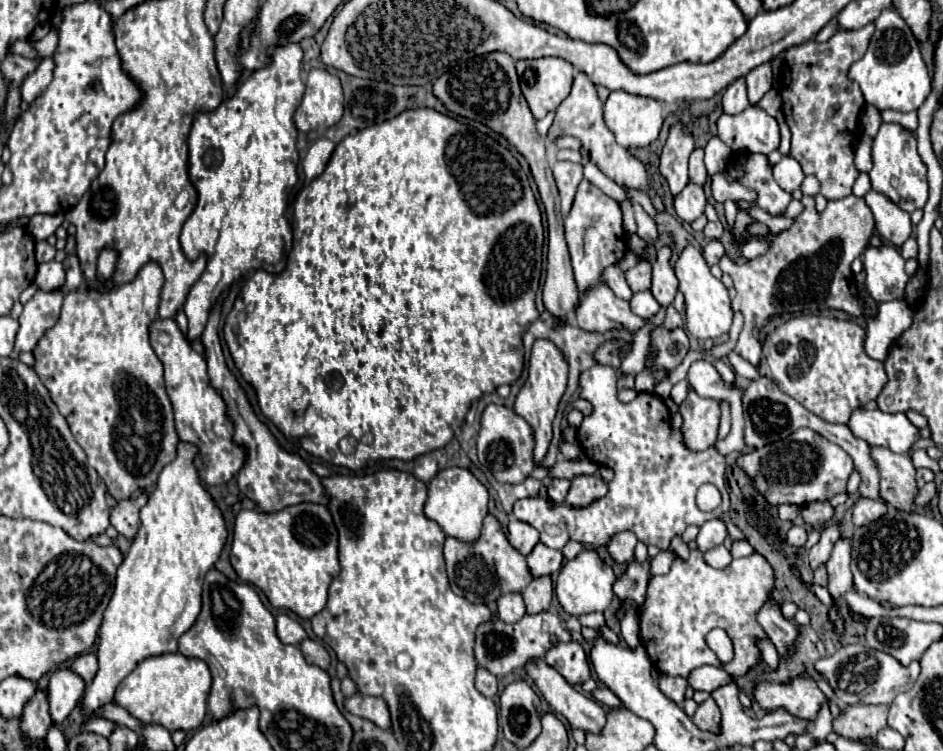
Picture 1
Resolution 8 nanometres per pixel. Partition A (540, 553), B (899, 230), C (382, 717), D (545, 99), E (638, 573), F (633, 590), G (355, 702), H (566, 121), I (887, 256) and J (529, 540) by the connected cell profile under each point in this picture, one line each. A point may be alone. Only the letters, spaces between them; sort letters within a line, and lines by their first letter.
A
B
C G
D
E F
H
I
J

